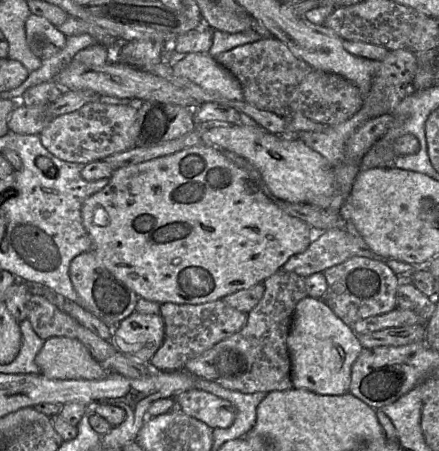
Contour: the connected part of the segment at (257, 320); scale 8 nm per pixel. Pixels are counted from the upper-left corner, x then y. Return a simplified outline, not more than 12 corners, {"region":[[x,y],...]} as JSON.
{"region":[[280,269],[246,325],[183,370],[247,394],[294,388],[305,277]]}

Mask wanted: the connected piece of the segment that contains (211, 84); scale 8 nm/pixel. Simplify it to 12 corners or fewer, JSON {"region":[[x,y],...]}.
{"region":[[210,54],[169,64],[175,74],[229,100],[243,100],[239,80]]}

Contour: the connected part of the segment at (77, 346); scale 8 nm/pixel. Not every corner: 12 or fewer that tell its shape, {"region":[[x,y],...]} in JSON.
{"region":[[78,338],[45,340],[35,357],[49,379],[103,379]]}

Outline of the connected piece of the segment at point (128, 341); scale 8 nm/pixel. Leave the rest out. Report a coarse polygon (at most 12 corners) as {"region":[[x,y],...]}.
{"region":[[134,311],[109,341],[149,364],[164,337],[159,313]]}

